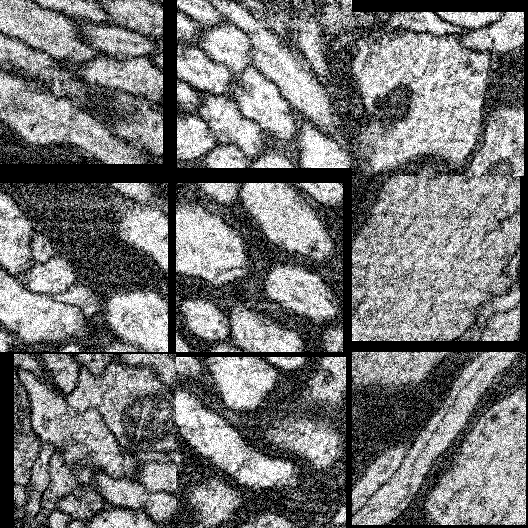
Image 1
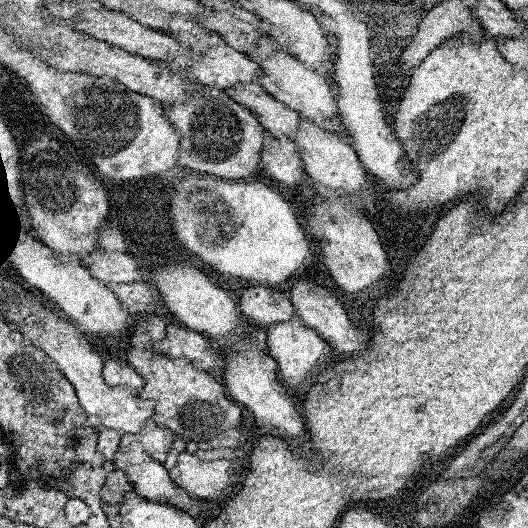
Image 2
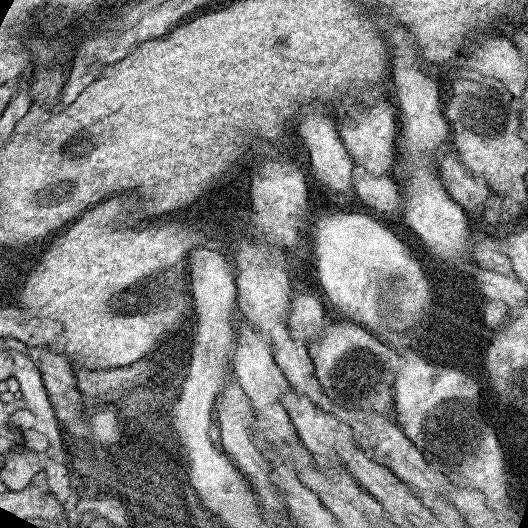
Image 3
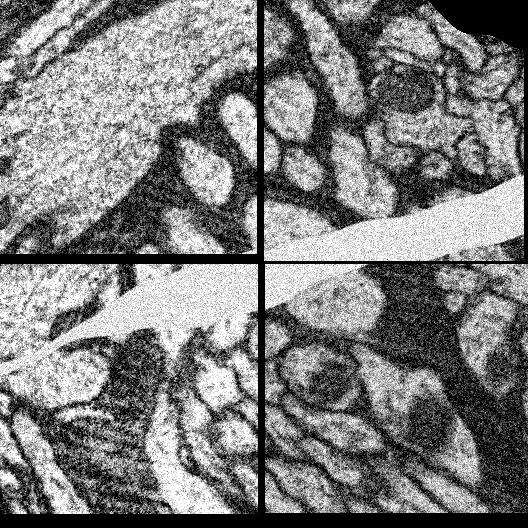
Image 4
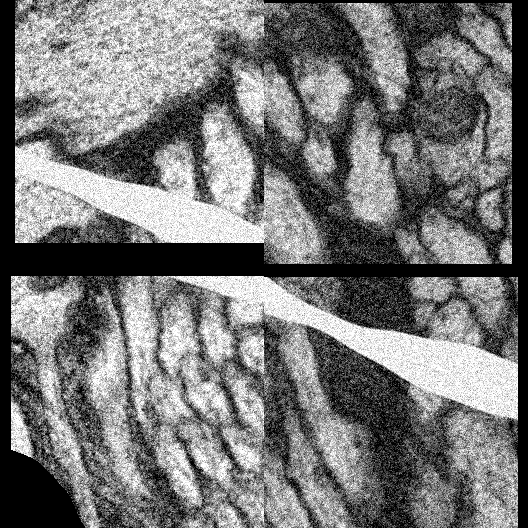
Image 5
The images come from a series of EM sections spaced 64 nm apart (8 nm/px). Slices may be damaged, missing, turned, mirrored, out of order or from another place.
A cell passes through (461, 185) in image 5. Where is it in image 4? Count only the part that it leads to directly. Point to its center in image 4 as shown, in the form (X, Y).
(435, 167)

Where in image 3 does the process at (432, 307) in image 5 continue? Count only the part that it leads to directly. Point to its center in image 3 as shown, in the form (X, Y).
(495, 313)

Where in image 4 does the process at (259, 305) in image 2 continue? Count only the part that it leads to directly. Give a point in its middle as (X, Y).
(305, 172)

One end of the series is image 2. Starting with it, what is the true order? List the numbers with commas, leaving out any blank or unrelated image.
2, 3, 4, 1, 5

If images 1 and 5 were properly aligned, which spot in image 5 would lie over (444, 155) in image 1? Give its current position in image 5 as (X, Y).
(60, 151)

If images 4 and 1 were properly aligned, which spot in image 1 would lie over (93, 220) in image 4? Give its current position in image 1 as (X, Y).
(384, 187)

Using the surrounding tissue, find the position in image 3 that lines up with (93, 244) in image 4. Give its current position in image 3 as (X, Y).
(154, 230)

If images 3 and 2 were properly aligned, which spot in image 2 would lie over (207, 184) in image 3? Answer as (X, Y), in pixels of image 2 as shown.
(431, 249)

